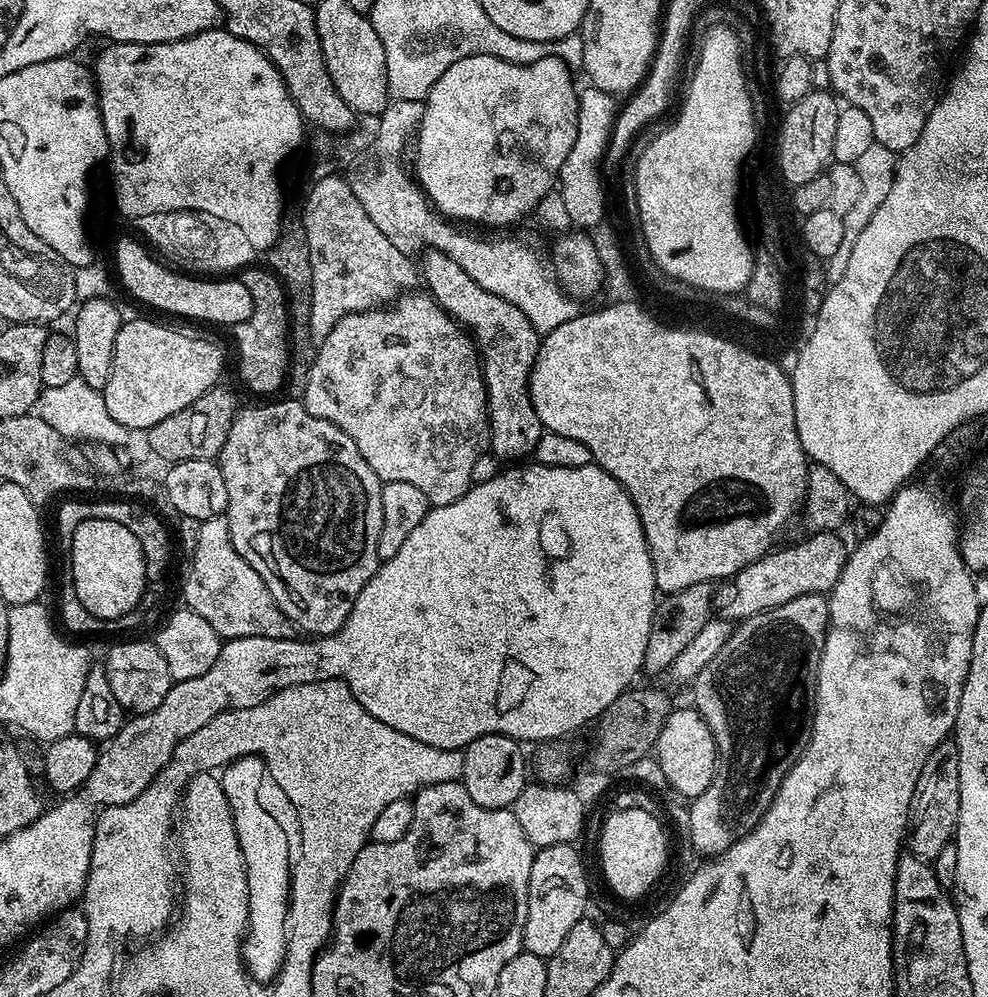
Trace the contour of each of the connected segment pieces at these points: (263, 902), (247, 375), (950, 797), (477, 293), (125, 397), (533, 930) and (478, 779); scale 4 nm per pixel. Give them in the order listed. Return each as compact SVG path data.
M243 756L227 765L220 776L220 785L226 794L226 802L230 802L238 842L246 850L252 848L252 838L256 838L256 842L258 842L258 850L252 850L244 855L244 858L250 858L250 866L248 867L248 927L246 939L242 944L244 967L247 968L248 973L255 981L260 976L272 976L272 972L276 972L276 968L280 968L280 956L284 956L284 884L288 884L288 856L283 833L280 832L279 828L276 828L276 824L272 823L269 816L264 815L264 811L261 810L256 800L260 775L262 774L260 764L263 761L260 756Z
M261 266L245 267L239 280L250 290L252 313L246 322L235 325L236 352L240 355L240 376L252 392L276 392L285 387L290 372L290 317L284 285L275 272Z
M947 740L938 745L931 752L926 760L925 766L922 766L922 774L918 776L914 786L914 795L910 800L910 810L908 811L908 846L911 853L922 857L924 860L932 862L943 850L955 835L955 826L960 819L961 804L961 774L960 759L958 758L957 746L955 741Z
M432 250L427 255L424 268L422 264L422 280L428 283L427 291L457 324L467 329L480 353L480 367L484 370L488 395L491 455L502 462L523 461L535 453L540 437L546 431L534 410L528 389L542 336L522 310L478 286L466 270L446 254Z
M128 320L121 323L114 350L114 362L110 370L108 385L102 389L106 410L110 410L110 418L123 428L147 430L153 428L162 418L170 418L170 414L178 414L178 410L186 410L190 402L202 398L210 389L217 387L220 371L224 368L224 352L216 344L203 340L200 336L187 336L176 328L167 328L164 324L155 324L152 320Z
M559 844L539 849L530 866L523 951L545 958L554 955L566 942L566 934L570 934L574 922L585 919L587 908L588 872L576 846Z
M502 733L486 734L482 738L474 738L462 750L464 753L464 775L462 783L466 794L478 802L478 806L483 808L511 808L513 802L522 794L525 784L530 780L530 768L524 765L524 752L521 741L513 740L510 736L504 736Z

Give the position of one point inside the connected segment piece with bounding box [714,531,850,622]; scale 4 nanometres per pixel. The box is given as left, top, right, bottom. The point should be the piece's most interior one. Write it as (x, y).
(813, 567)

